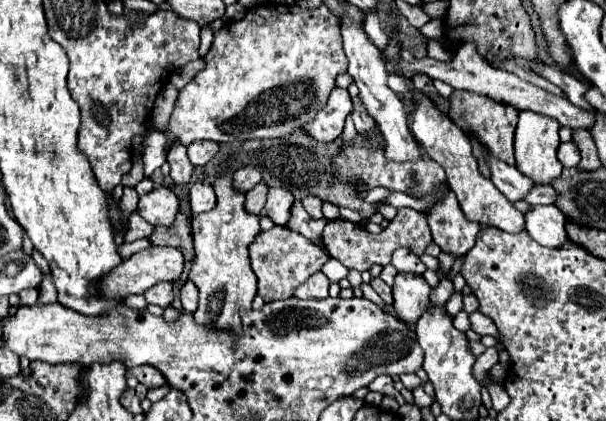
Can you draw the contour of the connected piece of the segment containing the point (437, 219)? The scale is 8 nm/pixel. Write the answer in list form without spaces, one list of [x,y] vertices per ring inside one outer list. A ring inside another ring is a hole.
[[[448,193],[444,201],[440,201],[428,213],[428,225],[432,229],[434,243],[444,251],[452,253],[456,259],[464,257],[480,231],[478,223],[472,223],[464,217],[454,193]]]

